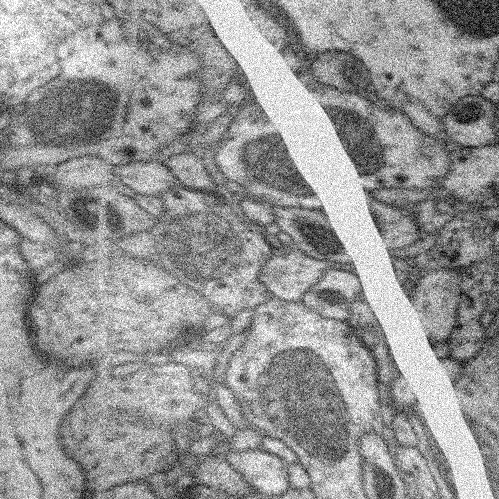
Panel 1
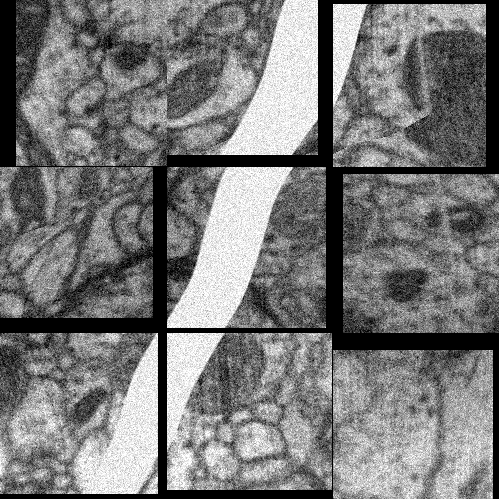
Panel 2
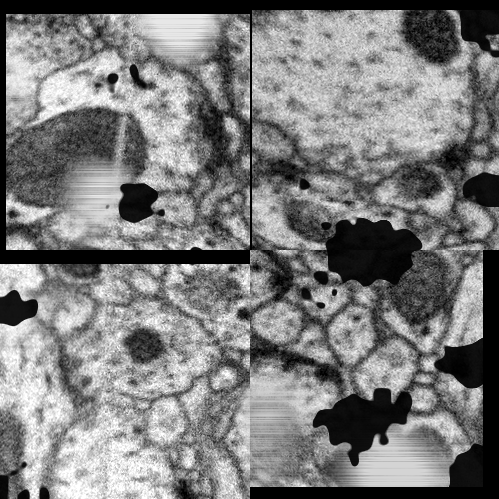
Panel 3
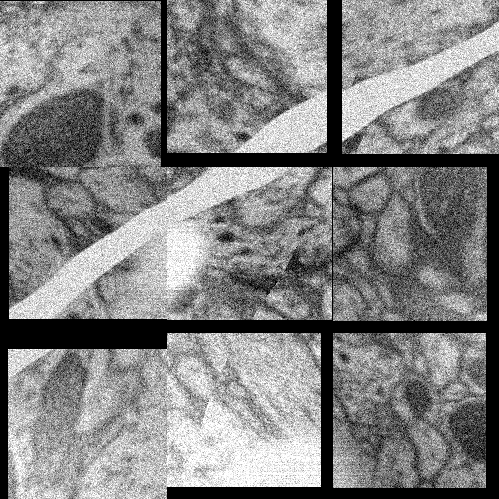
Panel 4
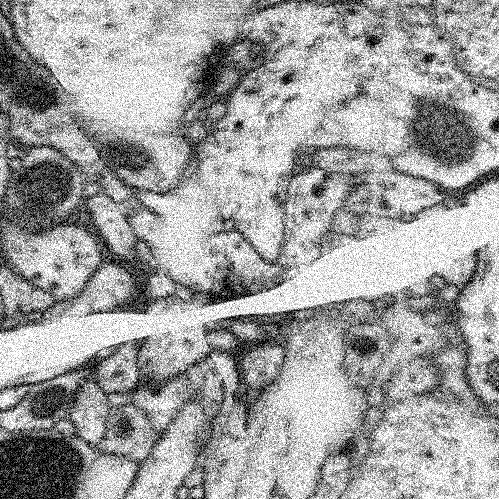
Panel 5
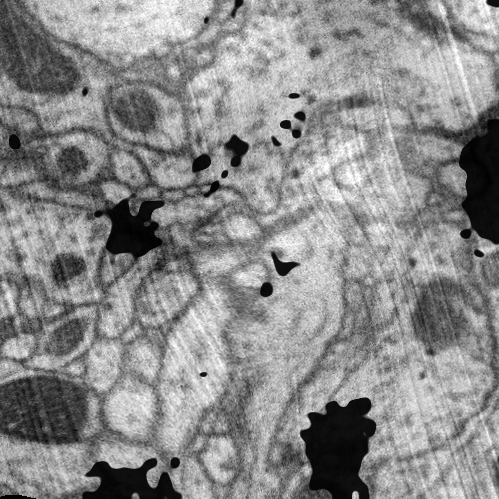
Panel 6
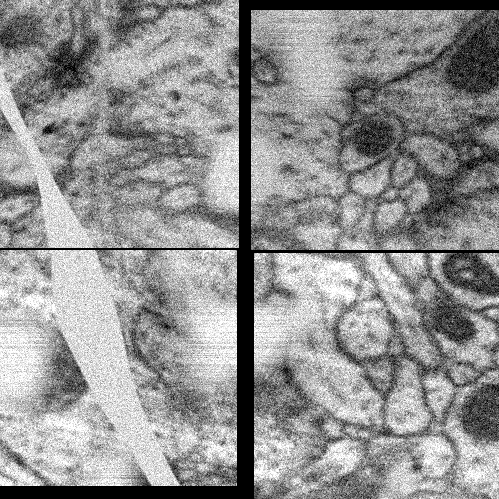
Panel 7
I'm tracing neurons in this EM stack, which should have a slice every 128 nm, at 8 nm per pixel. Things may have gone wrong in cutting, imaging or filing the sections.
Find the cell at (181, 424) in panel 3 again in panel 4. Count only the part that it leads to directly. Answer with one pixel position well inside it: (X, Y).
(199, 377)

